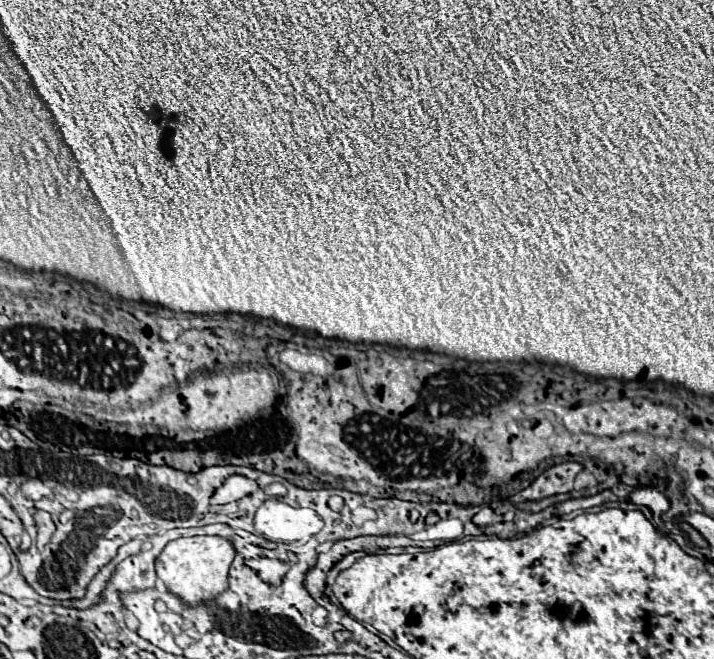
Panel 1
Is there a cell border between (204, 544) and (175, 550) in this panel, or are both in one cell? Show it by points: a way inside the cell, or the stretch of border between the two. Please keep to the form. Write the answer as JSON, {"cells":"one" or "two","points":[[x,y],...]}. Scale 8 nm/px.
{"cells":"one","points":[[179,555]]}

